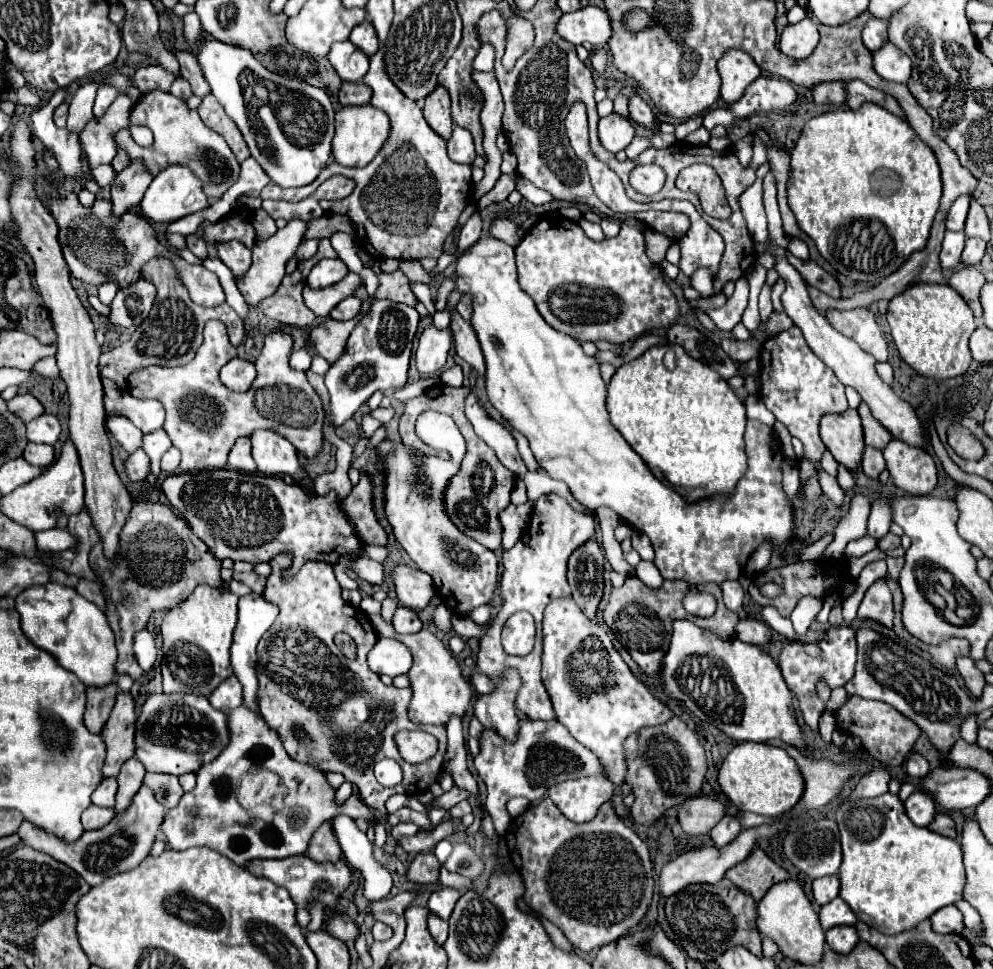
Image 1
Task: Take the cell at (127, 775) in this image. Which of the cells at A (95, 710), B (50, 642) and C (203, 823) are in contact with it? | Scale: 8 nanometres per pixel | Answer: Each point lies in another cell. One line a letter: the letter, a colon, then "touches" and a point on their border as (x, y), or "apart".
A: apart
B: apart
C: apart

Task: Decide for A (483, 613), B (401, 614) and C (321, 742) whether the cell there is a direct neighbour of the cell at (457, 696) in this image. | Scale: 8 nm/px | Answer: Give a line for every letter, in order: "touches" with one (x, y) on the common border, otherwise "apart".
A: apart
B: touches (403, 634)
C: touches (408, 708)

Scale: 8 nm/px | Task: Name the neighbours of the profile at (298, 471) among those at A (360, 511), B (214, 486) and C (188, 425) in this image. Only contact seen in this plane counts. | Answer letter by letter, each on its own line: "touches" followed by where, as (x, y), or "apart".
A: apart
B: touches (268, 475)
C: touches (280, 435)

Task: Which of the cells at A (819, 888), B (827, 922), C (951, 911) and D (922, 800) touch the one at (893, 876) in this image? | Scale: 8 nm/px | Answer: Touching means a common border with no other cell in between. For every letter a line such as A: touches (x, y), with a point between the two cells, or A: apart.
A: touches (839, 885)
B: touches (849, 906)
C: touches (940, 908)
D: touches (909, 819)

